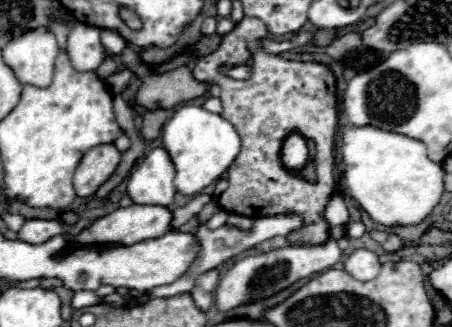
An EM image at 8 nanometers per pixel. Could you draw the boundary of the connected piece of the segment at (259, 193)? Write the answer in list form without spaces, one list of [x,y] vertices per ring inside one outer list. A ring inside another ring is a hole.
[[[244,18],[242,22],[236,24],[236,28],[226,34],[222,38],[222,44],[218,46],[216,52],[204,56],[198,60],[198,64],[194,66],[194,78],[206,84],[218,84],[222,94],[222,116],[234,124],[236,132],[242,138],[242,150],[238,154],[238,158],[232,162],[230,170],[228,170],[228,190],[220,196],[220,206],[228,212],[236,212],[236,214],[244,214],[250,218],[258,218],[258,216],[272,216],[272,214],[282,214],[282,212],[300,212],[306,218],[306,224],[290,234],[290,242],[310,242],[310,244],[322,244],[328,240],[328,224],[322,218],[322,212],[334,192],[334,182],[302,182],[298,176],[294,176],[292,172],[288,172],[282,164],[280,164],[280,144],[284,142],[284,136],[288,136],[288,132],[300,132],[302,136],[306,136],[307,140],[316,142],[316,146],[320,150],[334,150],[334,136],[338,130],[338,110],[336,110],[336,78],[330,72],[328,66],[318,64],[318,62],[292,62],[292,60],[284,60],[280,56],[274,54],[266,54],[260,48],[260,38],[266,36],[266,28],[260,20],[256,18]],[[252,58],[252,72],[248,80],[234,80],[226,74],[220,72],[220,66],[226,64],[228,60],[250,60]]]

